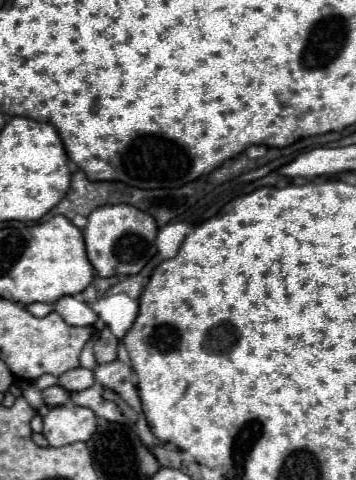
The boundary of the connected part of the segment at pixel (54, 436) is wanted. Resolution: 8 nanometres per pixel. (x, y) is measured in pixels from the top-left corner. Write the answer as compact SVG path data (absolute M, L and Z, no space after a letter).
M55 406L43 418L43 436L49 446L87 442L95 432L95 414L89 408Z

